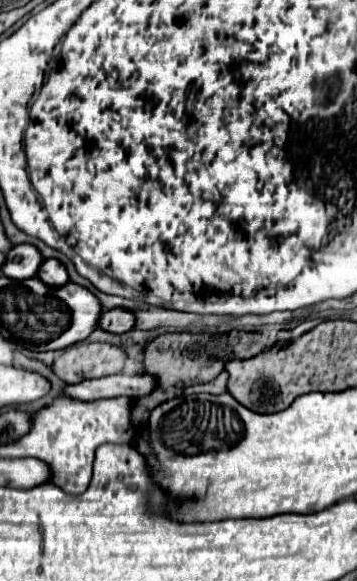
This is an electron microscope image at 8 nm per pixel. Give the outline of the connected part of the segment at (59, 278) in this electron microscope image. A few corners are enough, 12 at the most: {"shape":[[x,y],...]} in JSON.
{"shape":[[54,258],[40,264],[36,276],[52,288],[68,282],[66,268]]}

